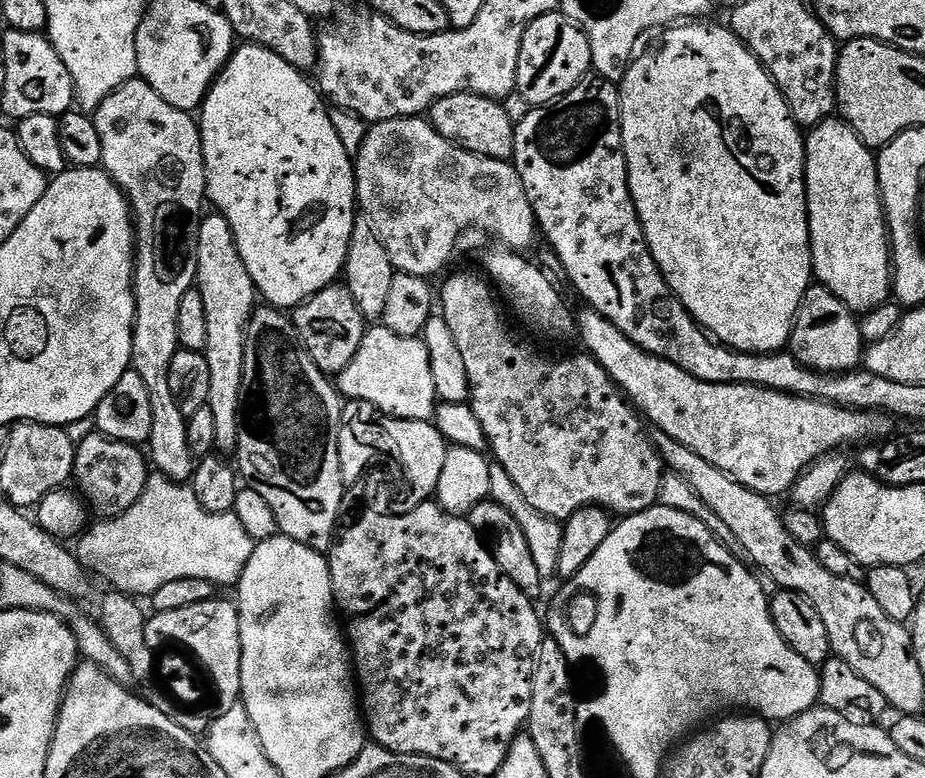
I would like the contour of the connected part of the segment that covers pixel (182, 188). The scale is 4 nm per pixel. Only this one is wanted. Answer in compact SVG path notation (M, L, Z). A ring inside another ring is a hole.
M141 78L118 86L118 90L114 90L114 94L107 96L102 106L96 108L94 119L98 126L98 138L102 138L100 164L124 191L134 217L136 321L132 327L131 371L136 372L138 378L146 382L146 390L150 390L150 410L154 413L154 422L150 426L146 452L151 467L159 475L179 484L188 484L198 460L190 454L190 442L186 442L188 417L178 410L178 402L174 402L174 394L170 390L170 362L180 348L178 306L182 306L182 294L191 290L196 282L196 229L205 211L204 204L206 208L208 183L204 173L200 126L189 113L170 106Z

